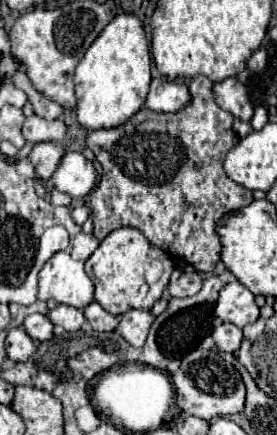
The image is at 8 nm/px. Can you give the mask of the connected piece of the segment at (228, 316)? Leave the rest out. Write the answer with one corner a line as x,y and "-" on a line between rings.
239,281
227,283
223,291
219,293
215,315
221,321
229,321
237,327
245,327
247,323
253,323
259,319
259,307
253,301
253,293
247,291

